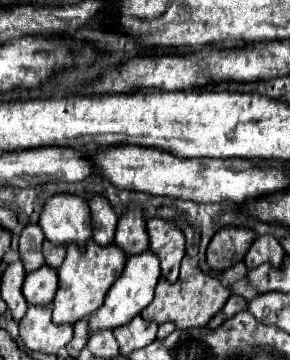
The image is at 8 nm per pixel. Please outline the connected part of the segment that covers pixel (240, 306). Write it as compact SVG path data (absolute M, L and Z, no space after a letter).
M231 294L231 298L227 300L227 304L223 306L223 310L209 322L209 328L217 328L221 322L225 322L227 318L235 316L237 312L243 312L247 310L247 300L243 296L237 296L237 294Z

